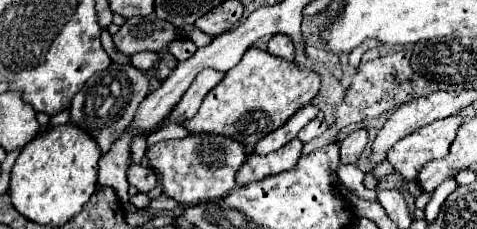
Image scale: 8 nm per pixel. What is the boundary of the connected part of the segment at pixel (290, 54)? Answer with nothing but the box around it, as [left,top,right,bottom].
[268,34,294,60]

